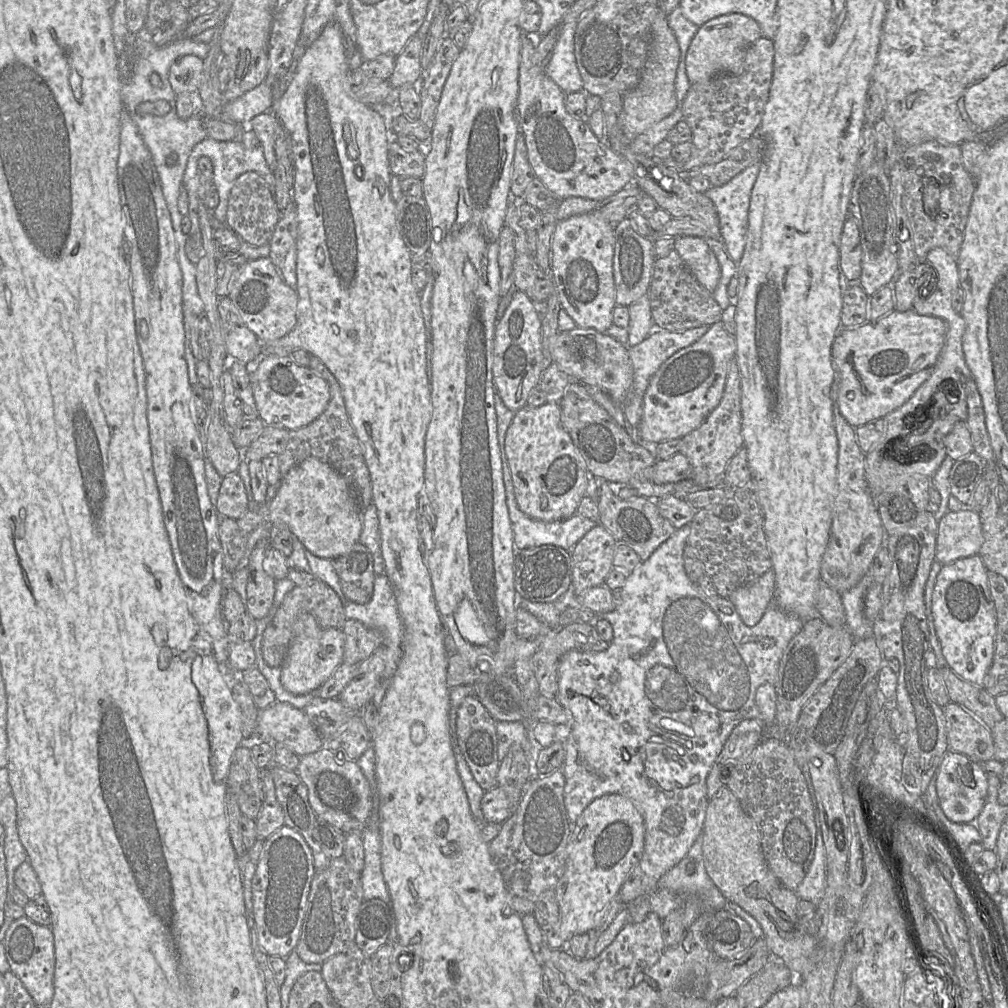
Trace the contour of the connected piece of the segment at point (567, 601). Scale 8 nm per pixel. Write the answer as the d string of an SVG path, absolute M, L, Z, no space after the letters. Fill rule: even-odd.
M606 584L595 586L576 594L570 587L560 598L552 602L558 609L568 610L569 606L582 605L596 612L604 614L616 607L616 594Z

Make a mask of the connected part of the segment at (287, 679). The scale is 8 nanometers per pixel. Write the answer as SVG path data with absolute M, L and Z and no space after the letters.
M310 613L297 616L293 635L281 666L281 683L290 693L304 695L315 692L343 662L345 635L339 628L323 628Z

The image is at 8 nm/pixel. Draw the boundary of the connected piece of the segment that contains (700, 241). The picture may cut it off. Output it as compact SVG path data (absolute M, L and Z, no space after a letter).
M682 236L674 240L676 251L697 281L711 293L720 279L720 266L704 238Z

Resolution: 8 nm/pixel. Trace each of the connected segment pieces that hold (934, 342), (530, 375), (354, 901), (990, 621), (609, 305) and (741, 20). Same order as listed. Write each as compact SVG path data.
M894 309L876 321L867 320L859 326L841 326L831 353L840 375L837 403L843 418L857 428L884 418L901 407L932 374L943 349L946 333L947 324L943 319L921 315L914 309Z
M516 290L496 324L492 367L495 388L505 406L514 413L527 405L529 394L539 384L544 371L541 327L541 316L533 301Z
M341 856L332 858L324 870L316 870L311 882L300 937L295 948L306 963L322 964L355 944L356 918L363 901L361 872L354 871Z
M979 555L962 558L941 566L932 593L932 615L936 634L948 666L960 678L983 687L984 677L993 661L997 617L989 589L987 569Z
M593 212L558 221L552 238L550 268L562 308L577 326L606 333L613 324L616 288L613 275L614 226Z
M741 13L721 15L698 27L686 54L686 73L691 85L721 74L741 74L747 48L761 36L759 24Z

